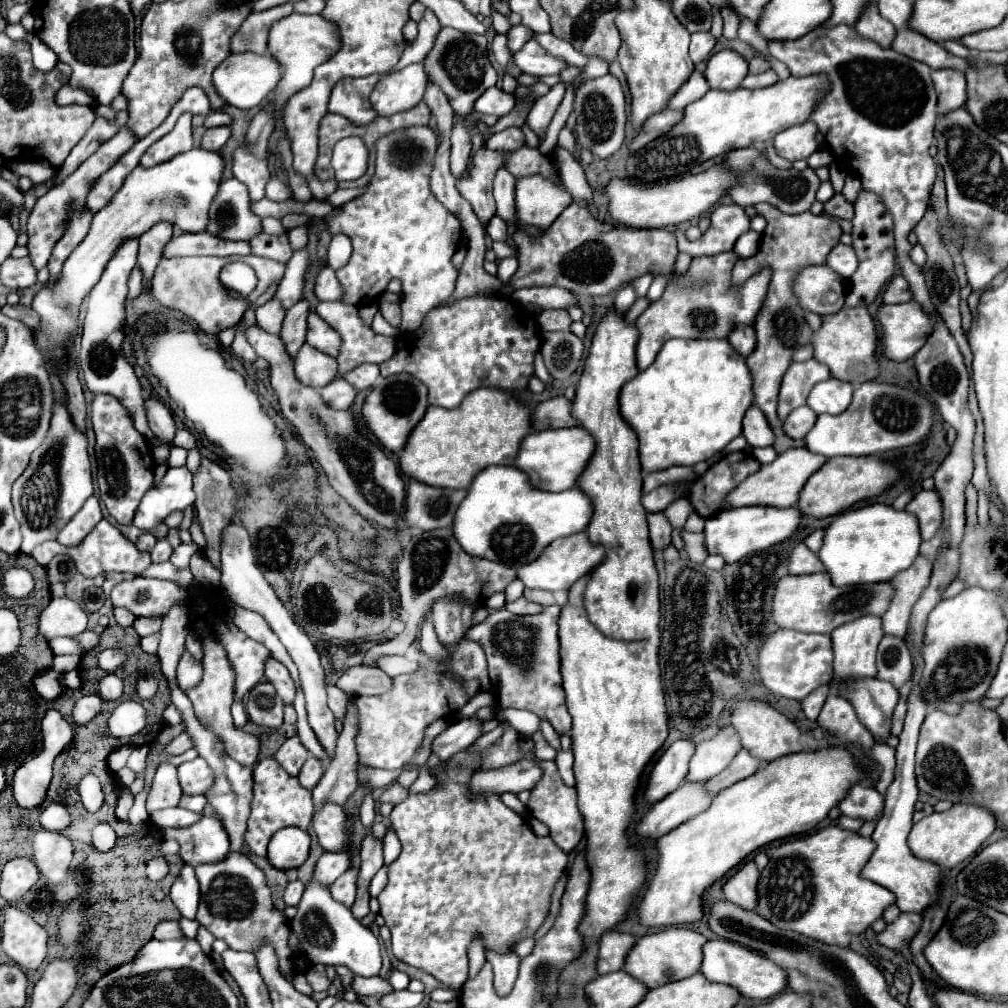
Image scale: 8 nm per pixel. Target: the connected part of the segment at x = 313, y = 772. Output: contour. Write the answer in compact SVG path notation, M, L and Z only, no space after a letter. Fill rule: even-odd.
M307 758L307 762L303 764L303 768L301 768L301 772L299 772L297 778L299 778L299 782L301 782L303 788L311 790L317 784L317 780L321 780L323 770L325 770L325 766L317 758Z

